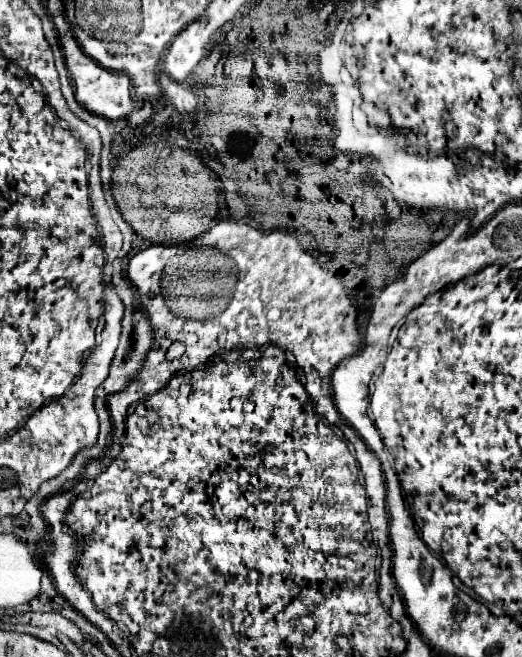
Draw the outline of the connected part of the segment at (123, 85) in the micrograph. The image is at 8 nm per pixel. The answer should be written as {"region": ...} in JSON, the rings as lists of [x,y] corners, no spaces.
{"region":[[[80,51],[66,57],[66,67],[68,67],[68,73],[72,73],[72,81],[74,81],[74,89],[76,89],[76,101],[86,111],[100,115],[108,121],[118,121],[134,109],[132,93],[130,93],[130,79],[126,75],[102,69],[96,61],[92,61],[90,57],[86,57]]]}

